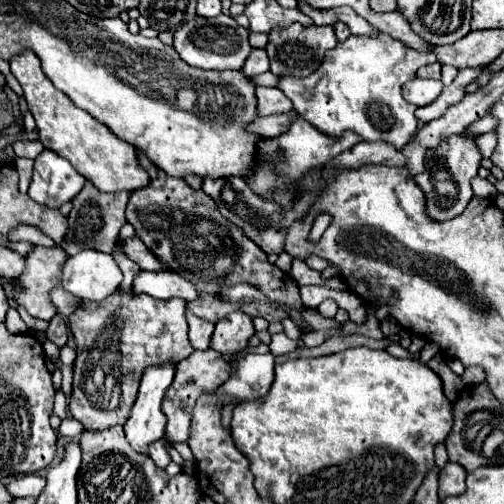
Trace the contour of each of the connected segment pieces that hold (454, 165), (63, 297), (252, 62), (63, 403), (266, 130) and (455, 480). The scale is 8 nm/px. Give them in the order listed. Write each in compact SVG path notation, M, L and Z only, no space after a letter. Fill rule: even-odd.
M450 136L440 144L436 150L428 150L426 156L426 170L416 176L416 184L422 188L426 196L426 214L432 220L444 222L464 212L468 202L472 200L470 180L478 174L480 168L480 152L472 138L464 136Z
M62 288L52 290L52 292L50 292L50 300L52 300L52 304L56 306L58 314L62 314L64 318L68 318L68 316L76 310L76 306L78 306L78 302L80 302L76 296L72 296L70 292L64 292Z
M252 48L250 56L246 58L244 68L242 68L244 76L252 78L252 76L258 76L258 74L262 74L262 72L266 72L266 70L268 70L268 58L266 58L266 50Z
M56 391L55 392L55 399L54 399L54 406L53 406L53 413L60 418L66 418L66 407L67 407L67 397L63 391Z
M276 114L276 116L264 116L264 118L256 118L252 120L252 124L246 124L244 130L252 132L256 136L262 138L272 138L278 136L280 132L286 132L290 126L290 114Z
M448 462L442 470L440 470L440 500L448 498L448 496L456 496L462 494L466 490L466 470L460 468L460 464L452 464Z

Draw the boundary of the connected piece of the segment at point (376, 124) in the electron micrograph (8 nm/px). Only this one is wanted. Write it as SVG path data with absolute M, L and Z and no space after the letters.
M378 34L376 38L370 36L350 36L344 42L338 42L336 48L328 50L322 66L312 72L310 76L298 78L298 76L282 76L276 84L294 104L294 110L302 114L304 120L308 120L312 126L316 126L322 134L328 134L332 138L340 138L342 132L354 132L364 142L388 142L394 148L402 148L416 136L416 106L408 104L402 98L402 86L416 76L416 70L426 64L434 64L436 56L432 52L416 52L412 48L406 48L402 42L394 40L388 34Z

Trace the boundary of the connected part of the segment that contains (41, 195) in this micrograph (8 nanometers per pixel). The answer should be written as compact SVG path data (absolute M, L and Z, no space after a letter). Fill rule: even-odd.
M44 150L34 160L34 178L28 196L46 208L58 210L80 192L84 182L86 178L78 174L66 158L52 150Z

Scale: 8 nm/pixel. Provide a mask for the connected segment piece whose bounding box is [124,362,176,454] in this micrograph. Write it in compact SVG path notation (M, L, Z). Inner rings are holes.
M168 362L168 364L162 364L162 366L148 366L144 370L140 390L138 390L138 398L134 402L134 408L132 408L128 422L124 424L126 440L140 454L148 454L148 444L154 442L154 440L160 440L164 436L166 416L162 412L162 400L164 400L164 392L170 388L170 384L174 380L174 370L176 370L174 362Z

